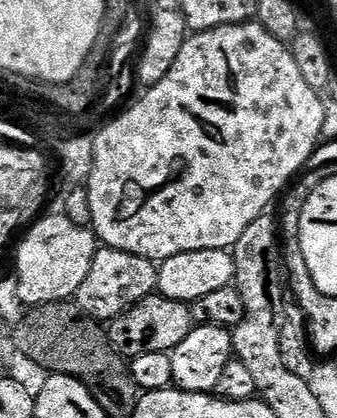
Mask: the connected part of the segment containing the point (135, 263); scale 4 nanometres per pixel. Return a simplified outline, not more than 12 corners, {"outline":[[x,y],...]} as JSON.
{"outline":[[102,246],[76,303],[109,322],[155,295],[155,261]]}

